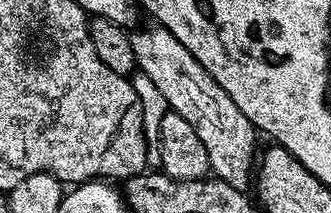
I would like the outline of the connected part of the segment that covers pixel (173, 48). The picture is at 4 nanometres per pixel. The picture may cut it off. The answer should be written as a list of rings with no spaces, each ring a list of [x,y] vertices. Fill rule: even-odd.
[[[159,26],[151,27],[137,27],[131,33],[138,71],[146,74],[146,78],[150,78],[150,82],[154,82],[154,86],[158,86],[158,94],[162,94],[162,98],[166,98],[171,111],[182,114],[182,118],[186,118],[186,122],[190,122],[190,126],[194,126],[198,138],[202,138],[202,146],[206,146],[206,158],[211,175],[235,188],[247,189],[253,179],[254,161],[258,156],[258,148],[256,152],[258,129],[250,122],[250,118],[246,118],[246,114],[242,114],[242,110],[238,110],[234,98],[230,98],[230,94],[226,94],[226,90],[222,90],[222,86],[218,86],[218,82],[214,82],[214,78],[210,78],[210,74],[206,74],[206,70],[198,62],[198,58],[194,58],[194,54],[190,54],[190,50],[186,50],[186,46],[182,46],[182,42],[178,42],[178,38],[174,38],[174,34],[170,34],[170,30]]]

